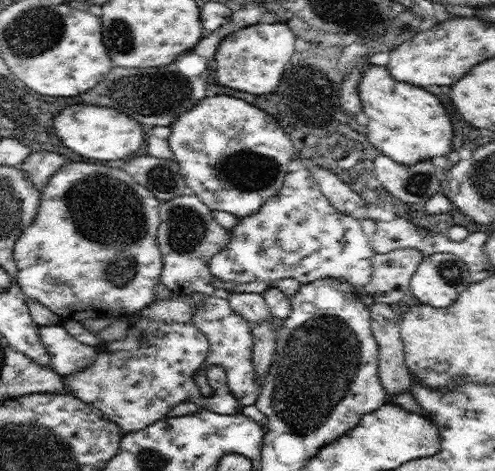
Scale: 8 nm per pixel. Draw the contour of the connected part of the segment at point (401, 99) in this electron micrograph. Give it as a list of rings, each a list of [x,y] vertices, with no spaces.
[[[369,64],[365,68],[358,92],[364,112],[370,119],[368,125],[369,142],[382,155],[399,164],[412,166],[434,157],[453,159],[452,124],[442,102],[408,82],[398,82],[391,77],[385,66]]]

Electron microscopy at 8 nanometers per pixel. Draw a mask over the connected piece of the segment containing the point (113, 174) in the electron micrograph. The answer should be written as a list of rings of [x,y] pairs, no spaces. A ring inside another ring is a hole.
[[[70,162],[64,164],[54,174],[54,177],[40,190],[41,199],[38,205],[38,213],[34,222],[29,224],[18,237],[14,245],[14,258],[17,264],[17,280],[22,292],[27,298],[32,298],[49,308],[52,312],[61,316],[63,320],[78,321],[86,318],[128,318],[131,319],[146,306],[154,301],[156,287],[161,283],[161,270],[163,256],[157,243],[159,229],[159,200],[148,190],[140,185],[125,170],[104,166],[104,164],[86,164],[86,162]]]

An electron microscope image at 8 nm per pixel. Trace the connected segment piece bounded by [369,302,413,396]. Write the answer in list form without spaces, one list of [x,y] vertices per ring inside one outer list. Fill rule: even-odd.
[[[375,302],[369,309],[371,329],[379,348],[379,379],[389,396],[411,388],[412,375],[405,363],[401,317],[388,304]]]

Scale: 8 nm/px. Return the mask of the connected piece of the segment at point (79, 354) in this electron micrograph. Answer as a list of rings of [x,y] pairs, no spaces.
[[[62,324],[39,326],[40,342],[50,355],[49,367],[60,375],[84,370],[94,364],[99,345],[88,346],[74,338]]]

